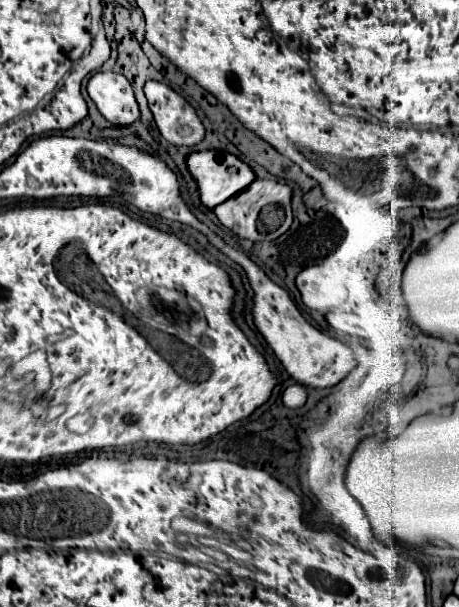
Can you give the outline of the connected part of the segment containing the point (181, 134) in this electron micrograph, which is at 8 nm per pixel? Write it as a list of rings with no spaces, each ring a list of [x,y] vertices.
[[[147,81],[145,95],[157,129],[169,143],[193,147],[205,139],[205,125],[197,111],[169,85]]]

